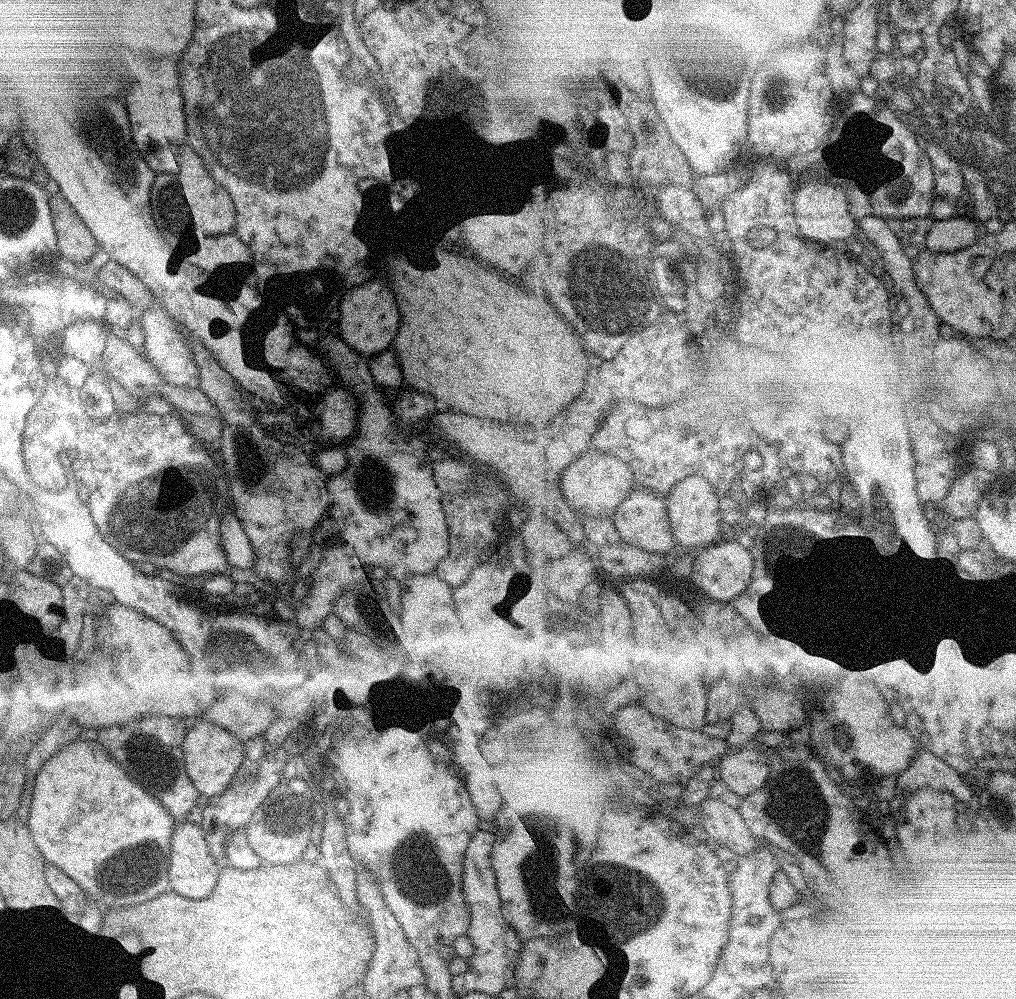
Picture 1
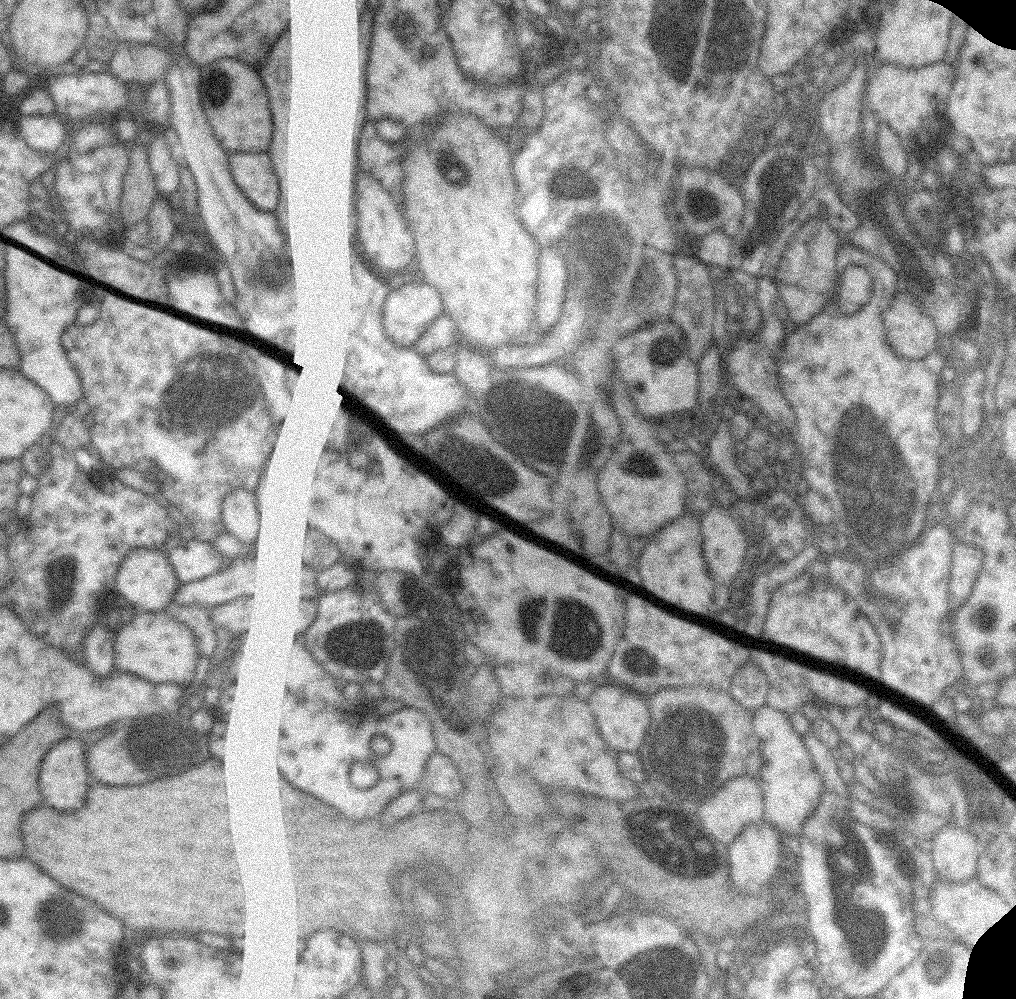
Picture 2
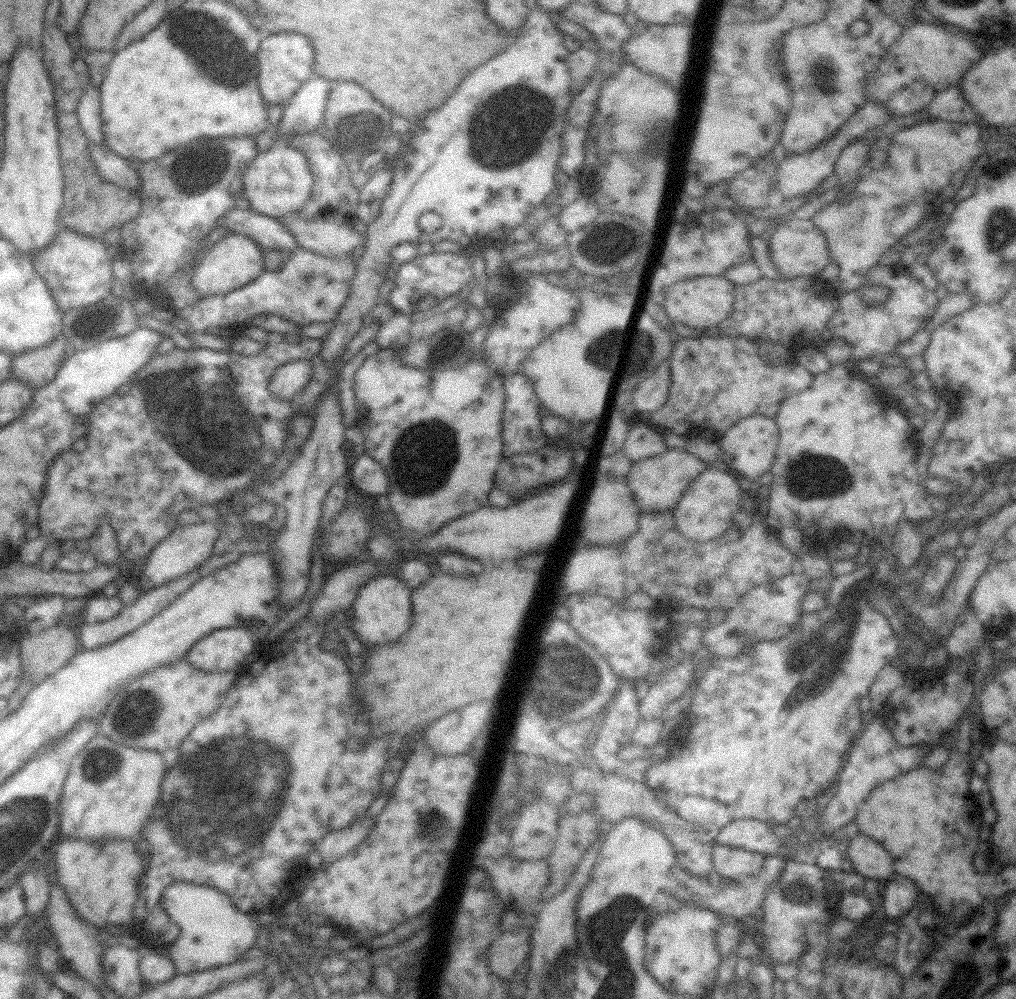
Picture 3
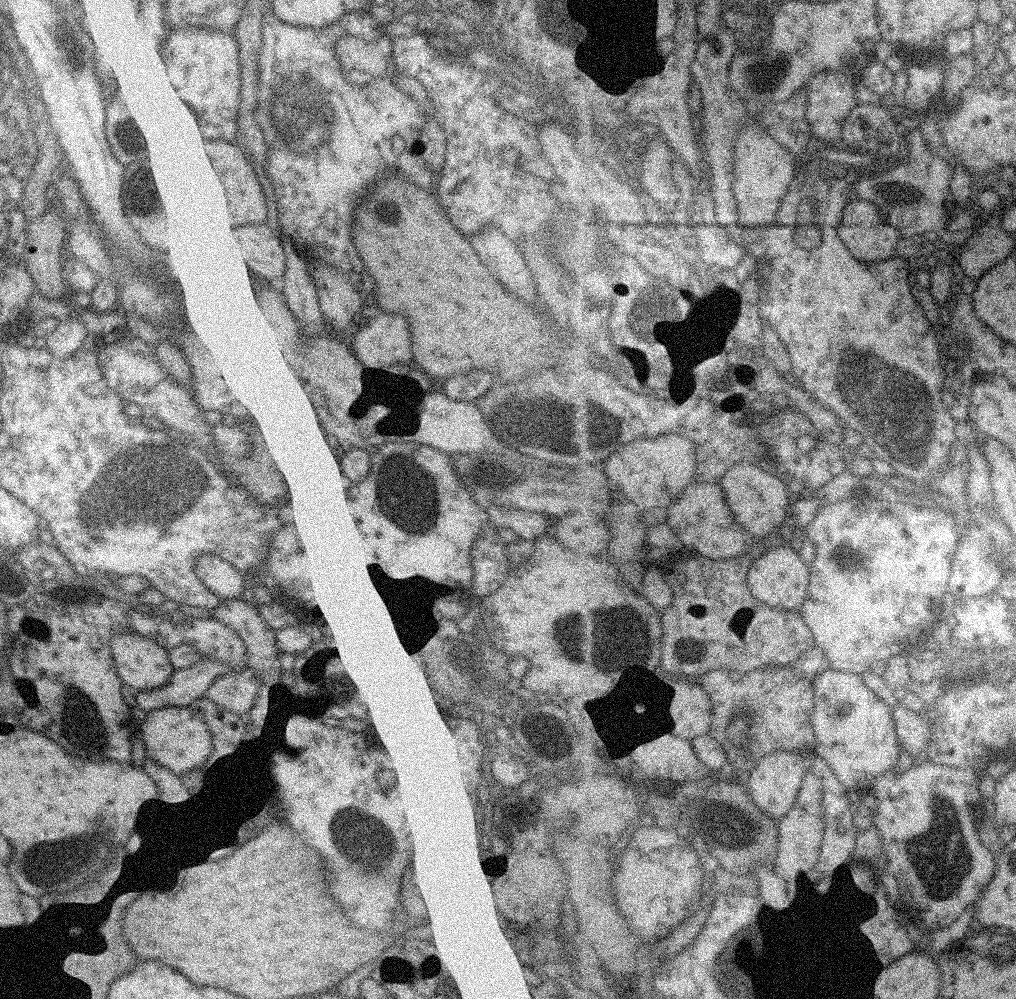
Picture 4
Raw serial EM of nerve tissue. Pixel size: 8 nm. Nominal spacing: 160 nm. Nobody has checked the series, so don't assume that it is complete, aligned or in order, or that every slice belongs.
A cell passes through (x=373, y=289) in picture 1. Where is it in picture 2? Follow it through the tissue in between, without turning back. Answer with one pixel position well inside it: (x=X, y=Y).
(x=407, y=311)

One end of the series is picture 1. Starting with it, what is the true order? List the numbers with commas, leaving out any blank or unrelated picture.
1, 3, 4, 2

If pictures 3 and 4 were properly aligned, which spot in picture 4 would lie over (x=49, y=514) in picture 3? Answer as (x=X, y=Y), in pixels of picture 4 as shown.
(x=0, y=376)

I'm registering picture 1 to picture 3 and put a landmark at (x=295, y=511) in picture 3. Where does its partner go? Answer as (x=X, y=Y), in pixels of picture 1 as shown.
(x=276, y=436)

